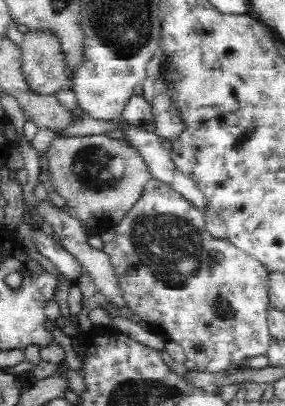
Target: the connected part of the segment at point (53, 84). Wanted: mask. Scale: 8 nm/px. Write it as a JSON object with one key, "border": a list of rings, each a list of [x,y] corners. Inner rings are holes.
{"border":[[[29,28],[23,34],[20,45],[22,72],[33,91],[45,96],[69,89],[71,85],[68,56],[64,52],[63,40],[52,28]]]}

